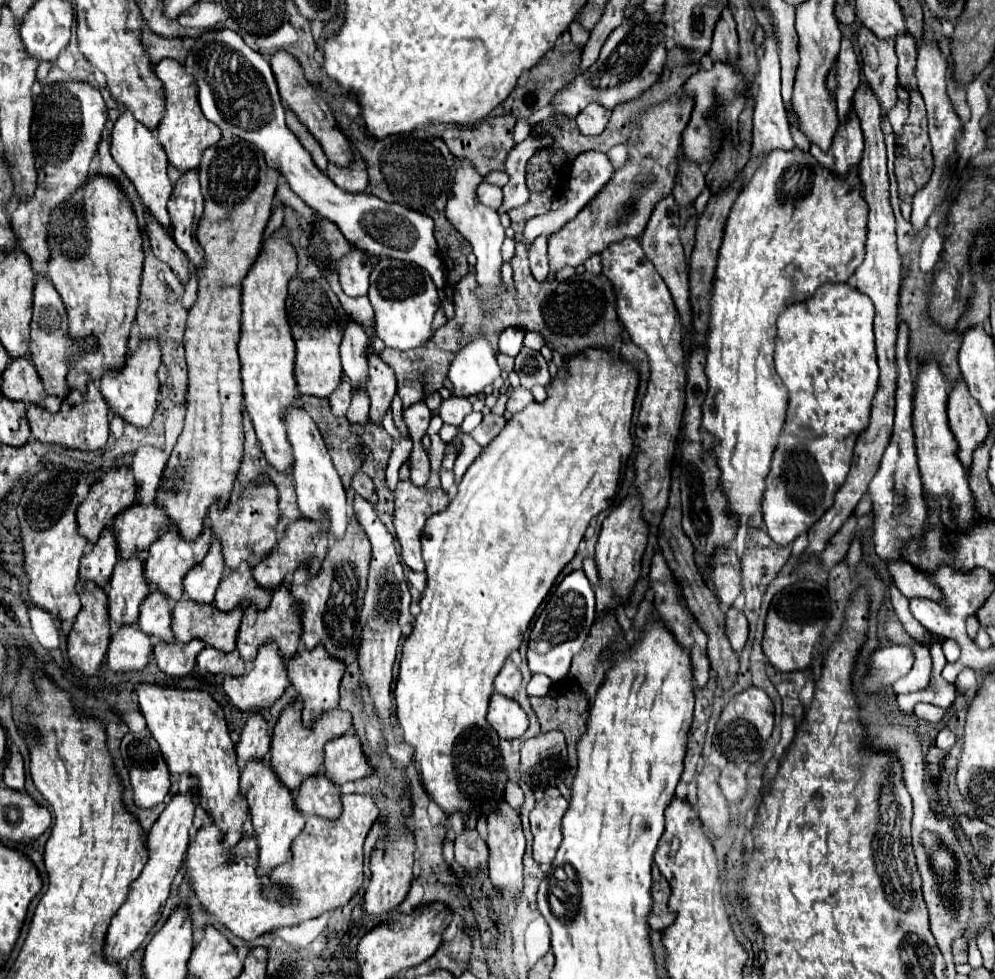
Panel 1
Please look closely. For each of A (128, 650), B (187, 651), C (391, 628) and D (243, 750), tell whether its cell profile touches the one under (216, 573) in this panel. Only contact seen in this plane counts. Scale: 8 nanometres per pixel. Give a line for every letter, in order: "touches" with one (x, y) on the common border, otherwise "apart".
A: apart
B: apart
C: apart
D: apart

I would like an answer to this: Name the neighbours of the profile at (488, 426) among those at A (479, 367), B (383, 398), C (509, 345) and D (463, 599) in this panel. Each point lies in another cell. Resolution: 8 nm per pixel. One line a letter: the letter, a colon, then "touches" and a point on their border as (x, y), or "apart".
A: apart
B: apart
C: apart
D: touches (496, 436)

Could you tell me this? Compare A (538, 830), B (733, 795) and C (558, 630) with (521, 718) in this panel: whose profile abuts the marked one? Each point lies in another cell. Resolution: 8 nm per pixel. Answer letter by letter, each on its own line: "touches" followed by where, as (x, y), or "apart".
A: apart
B: apart
C: apart

